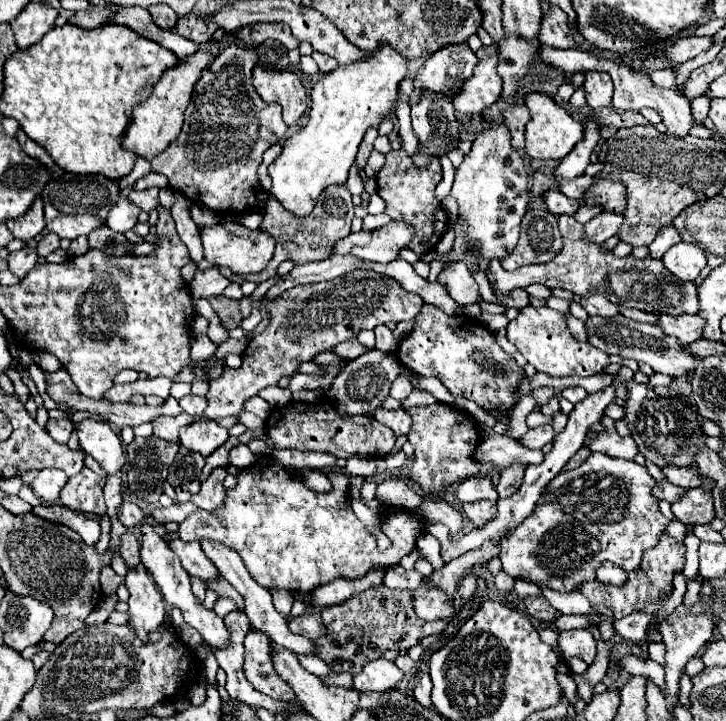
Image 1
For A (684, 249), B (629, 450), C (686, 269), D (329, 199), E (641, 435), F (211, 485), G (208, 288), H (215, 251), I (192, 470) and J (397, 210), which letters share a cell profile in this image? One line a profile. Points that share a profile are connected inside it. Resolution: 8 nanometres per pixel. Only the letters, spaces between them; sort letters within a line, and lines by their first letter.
A C
B
D
E
F
G
H
I
J

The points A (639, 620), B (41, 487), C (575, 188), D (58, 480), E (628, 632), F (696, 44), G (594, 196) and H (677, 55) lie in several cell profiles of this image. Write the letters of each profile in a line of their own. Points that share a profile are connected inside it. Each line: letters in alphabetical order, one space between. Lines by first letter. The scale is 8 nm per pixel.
A E
B D
C
F H
G

